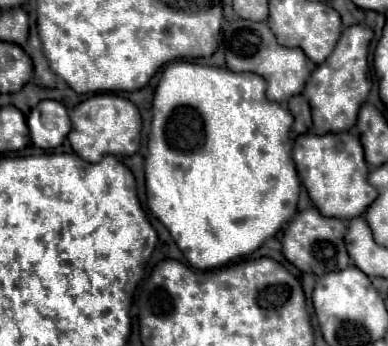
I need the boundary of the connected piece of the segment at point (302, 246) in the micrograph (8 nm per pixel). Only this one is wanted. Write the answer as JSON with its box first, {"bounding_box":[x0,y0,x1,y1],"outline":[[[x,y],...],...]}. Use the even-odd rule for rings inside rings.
{"bounding_box":[283,207,351,277],"outline":[[[309,207],[301,211],[285,229],[283,235],[283,255],[289,263],[293,263],[299,271],[303,273],[313,273],[317,277],[329,273],[329,271],[339,271],[351,265],[351,259],[345,249],[345,225],[341,219],[333,217],[323,217],[317,207]]]}

